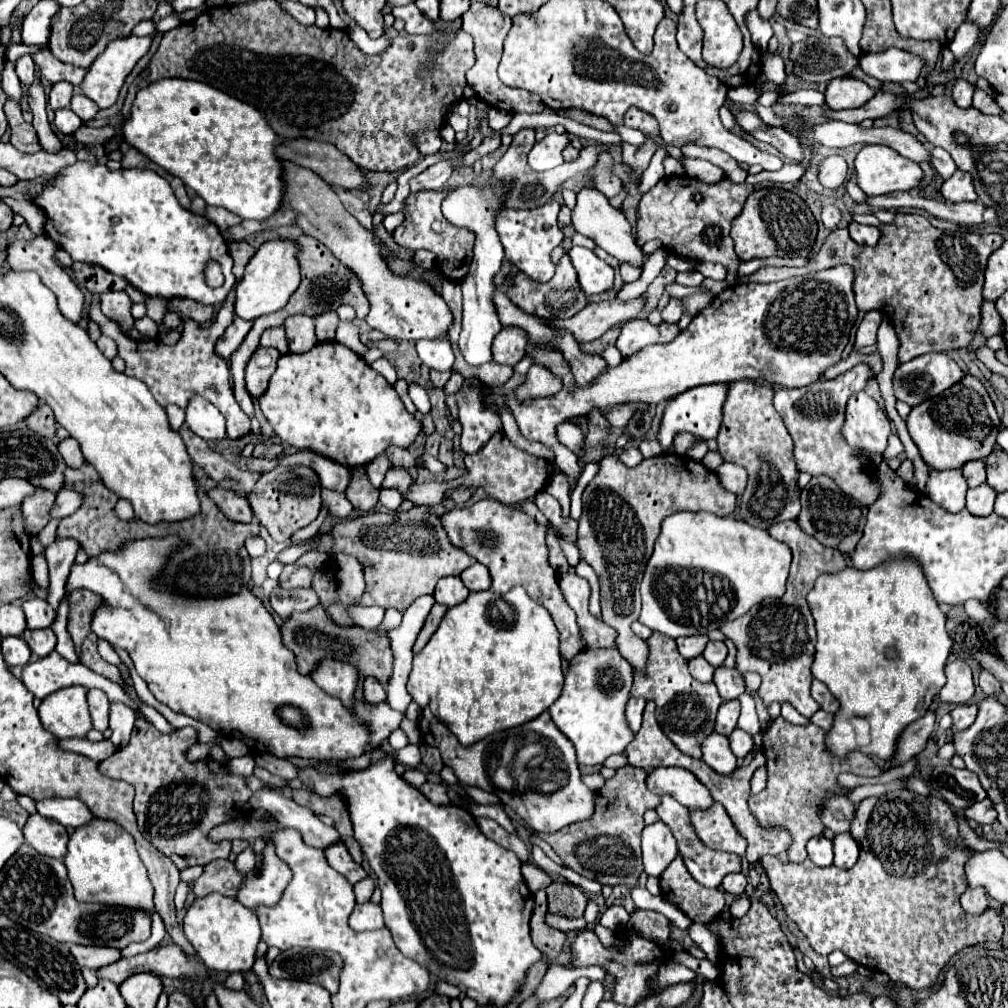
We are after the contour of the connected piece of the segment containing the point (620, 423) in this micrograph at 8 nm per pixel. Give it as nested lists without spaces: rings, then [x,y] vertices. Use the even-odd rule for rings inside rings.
[[[627,403],[627,405],[619,405],[619,407],[611,409],[605,417],[607,417],[607,421],[611,421],[613,427],[625,429],[627,427],[627,421],[631,419],[631,415],[635,411],[639,411],[639,403]]]

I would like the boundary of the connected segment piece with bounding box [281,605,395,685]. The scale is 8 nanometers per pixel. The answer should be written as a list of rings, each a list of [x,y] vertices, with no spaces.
[[[321,605],[305,611],[295,613],[281,625],[283,643],[293,649],[297,657],[297,665],[301,673],[313,673],[323,659],[337,659],[349,661],[359,673],[375,677],[379,683],[387,685],[393,673],[393,651],[389,645],[389,631],[367,631],[363,627],[339,627],[331,617],[323,611]]]

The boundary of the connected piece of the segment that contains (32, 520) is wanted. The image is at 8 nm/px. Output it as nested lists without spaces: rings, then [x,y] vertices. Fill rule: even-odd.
[[[37,489],[35,497],[29,497],[23,503],[23,517],[25,517],[25,529],[31,537],[35,537],[47,523],[49,523],[49,511],[55,501],[55,491],[41,491]]]

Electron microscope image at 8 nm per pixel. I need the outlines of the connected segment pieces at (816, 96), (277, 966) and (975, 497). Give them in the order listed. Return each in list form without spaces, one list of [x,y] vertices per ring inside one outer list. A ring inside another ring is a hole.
[[[800,89],[778,98],[782,104],[802,104],[805,106],[822,106],[825,104],[824,94],[813,89]]]
[[[293,947],[281,951],[269,965],[269,975],[275,979],[303,979],[323,985],[331,995],[339,987],[341,957],[331,951],[311,951]]]
[[[983,483],[967,491],[967,511],[973,515],[991,515],[995,499],[997,493],[987,483]]]

